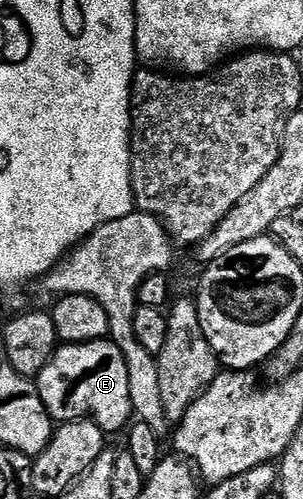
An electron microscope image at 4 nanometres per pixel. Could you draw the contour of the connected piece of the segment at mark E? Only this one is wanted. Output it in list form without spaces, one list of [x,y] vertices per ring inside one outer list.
[[[109,338],[59,346],[36,377],[36,386],[46,412],[55,421],[88,419],[107,433],[118,431],[122,426],[123,430],[131,422],[128,365],[124,353],[120,353]]]

